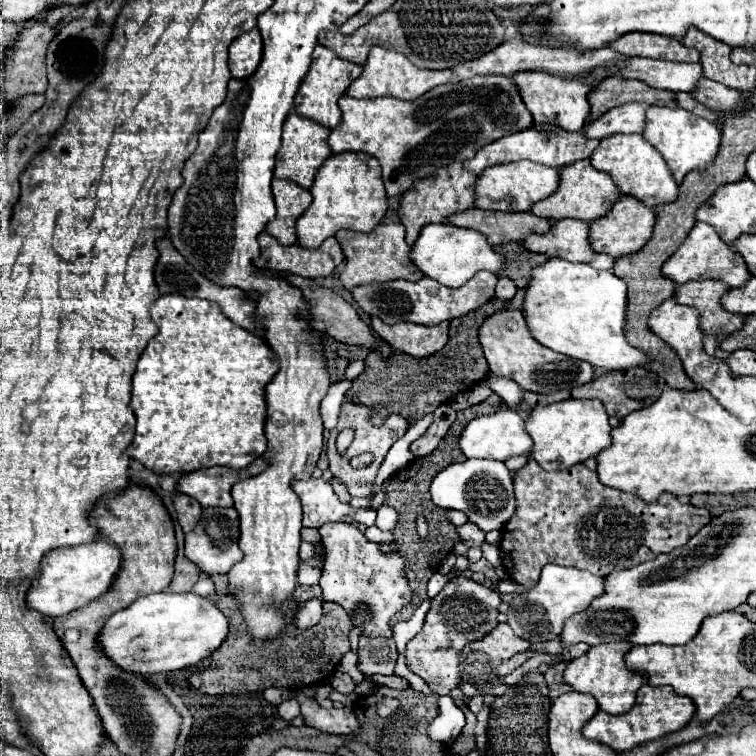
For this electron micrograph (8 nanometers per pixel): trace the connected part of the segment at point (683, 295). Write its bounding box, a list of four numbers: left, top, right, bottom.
[675,280,745,336]

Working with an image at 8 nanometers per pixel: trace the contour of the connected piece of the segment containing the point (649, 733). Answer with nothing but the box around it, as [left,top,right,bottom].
[583,684,695,752]

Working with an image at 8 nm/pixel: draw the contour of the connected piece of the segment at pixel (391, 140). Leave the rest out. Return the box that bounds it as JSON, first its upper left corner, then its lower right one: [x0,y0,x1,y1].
[329,76,533,196]

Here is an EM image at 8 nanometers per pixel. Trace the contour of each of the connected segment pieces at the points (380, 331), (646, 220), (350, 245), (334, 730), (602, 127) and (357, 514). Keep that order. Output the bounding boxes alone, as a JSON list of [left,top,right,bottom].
[[371,318,449,358],[589,196,657,258],[335,224,423,290],[296,691,361,734],[583,102,651,138],[293,478,375,528]]

